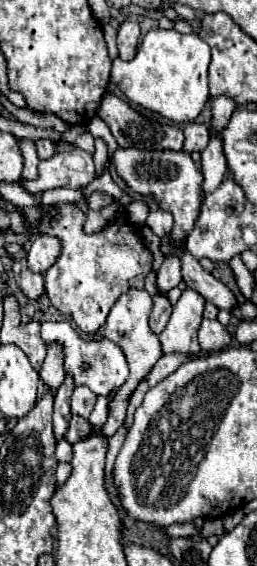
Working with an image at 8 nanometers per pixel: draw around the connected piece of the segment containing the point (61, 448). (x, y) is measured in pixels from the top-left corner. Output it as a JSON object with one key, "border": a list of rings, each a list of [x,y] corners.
{"border":[[[60,440],[56,446],[56,460],[58,462],[70,462],[72,460],[72,446],[66,440]]]}

